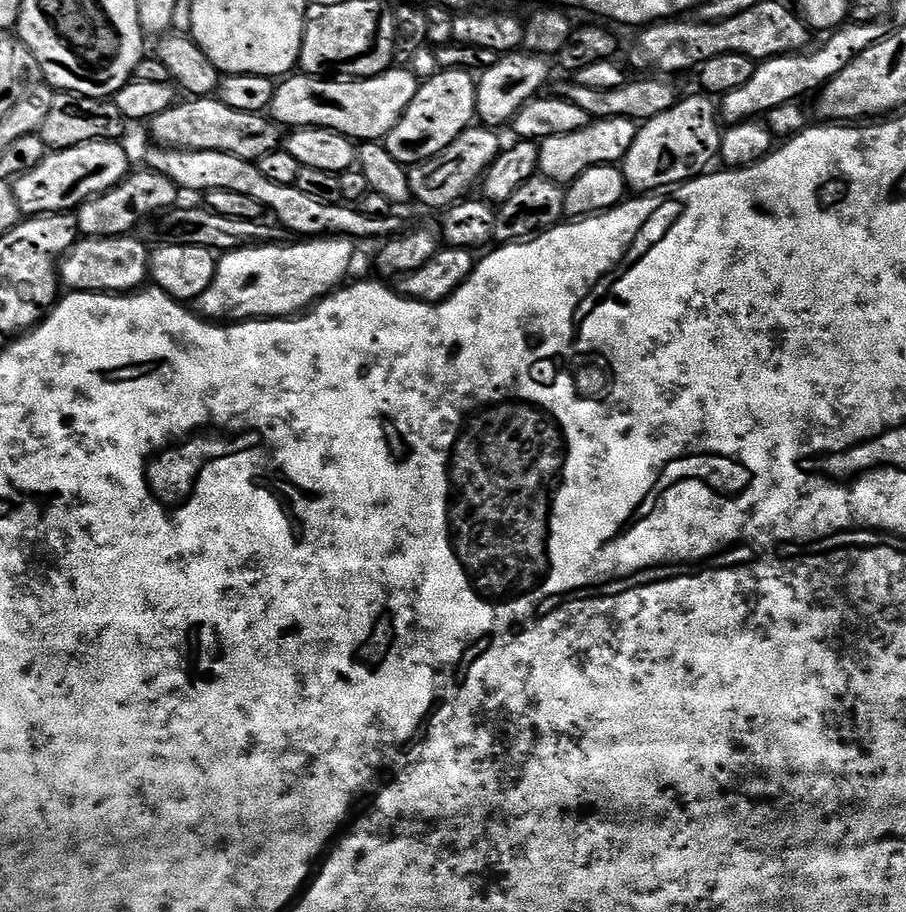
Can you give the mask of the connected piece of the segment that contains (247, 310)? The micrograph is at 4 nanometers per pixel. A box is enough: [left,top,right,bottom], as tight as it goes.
[199,238,353,322]

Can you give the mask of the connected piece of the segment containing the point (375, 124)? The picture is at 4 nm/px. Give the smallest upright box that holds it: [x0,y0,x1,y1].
[268,66,418,142]

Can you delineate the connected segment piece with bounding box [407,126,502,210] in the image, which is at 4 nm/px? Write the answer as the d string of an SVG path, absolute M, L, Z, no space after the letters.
M473 126L467 128L446 150L442 150L436 157L422 161L420 164L411 165L407 169L410 190L415 199L420 199L428 208L440 208L447 210L453 204L459 204L461 200L469 195L472 187L479 185L484 179L484 173L498 158L502 150L500 136L495 127Z

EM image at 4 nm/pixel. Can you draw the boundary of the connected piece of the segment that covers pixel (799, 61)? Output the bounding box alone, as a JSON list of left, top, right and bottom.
[718,19,890,125]

